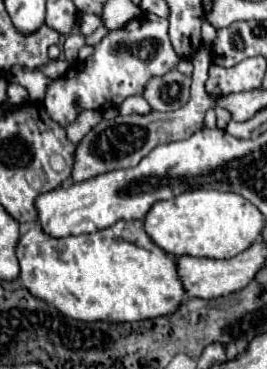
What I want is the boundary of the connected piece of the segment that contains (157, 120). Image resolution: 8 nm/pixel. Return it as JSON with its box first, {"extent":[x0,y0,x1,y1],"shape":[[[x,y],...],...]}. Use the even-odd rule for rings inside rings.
{"extent":[72,45,216,181],"shape":[[[202,45],[194,55],[192,55],[192,85],[190,85],[190,99],[186,107],[180,107],[178,111],[170,113],[148,113],[148,115],[128,115],[122,117],[118,115],[114,121],[112,119],[102,119],[92,131],[84,135],[84,139],[76,145],[74,151],[74,167],[72,167],[72,181],[86,181],[92,179],[94,175],[114,171],[114,169],[126,169],[134,167],[140,163],[142,157],[146,157],[158,143],[166,141],[178,141],[178,139],[188,139],[192,133],[200,131],[204,127],[204,113],[216,105],[216,99],[212,99],[206,89],[204,81],[208,77],[208,67],[210,67],[210,49]]]}

